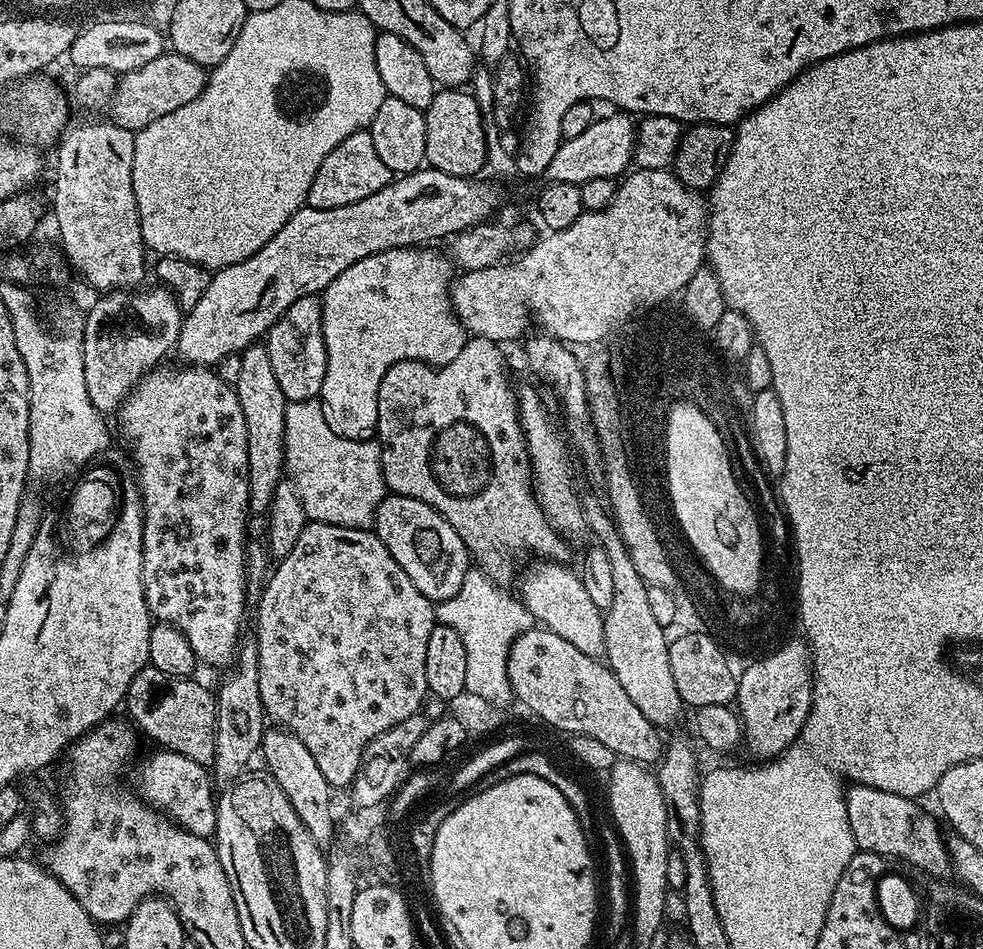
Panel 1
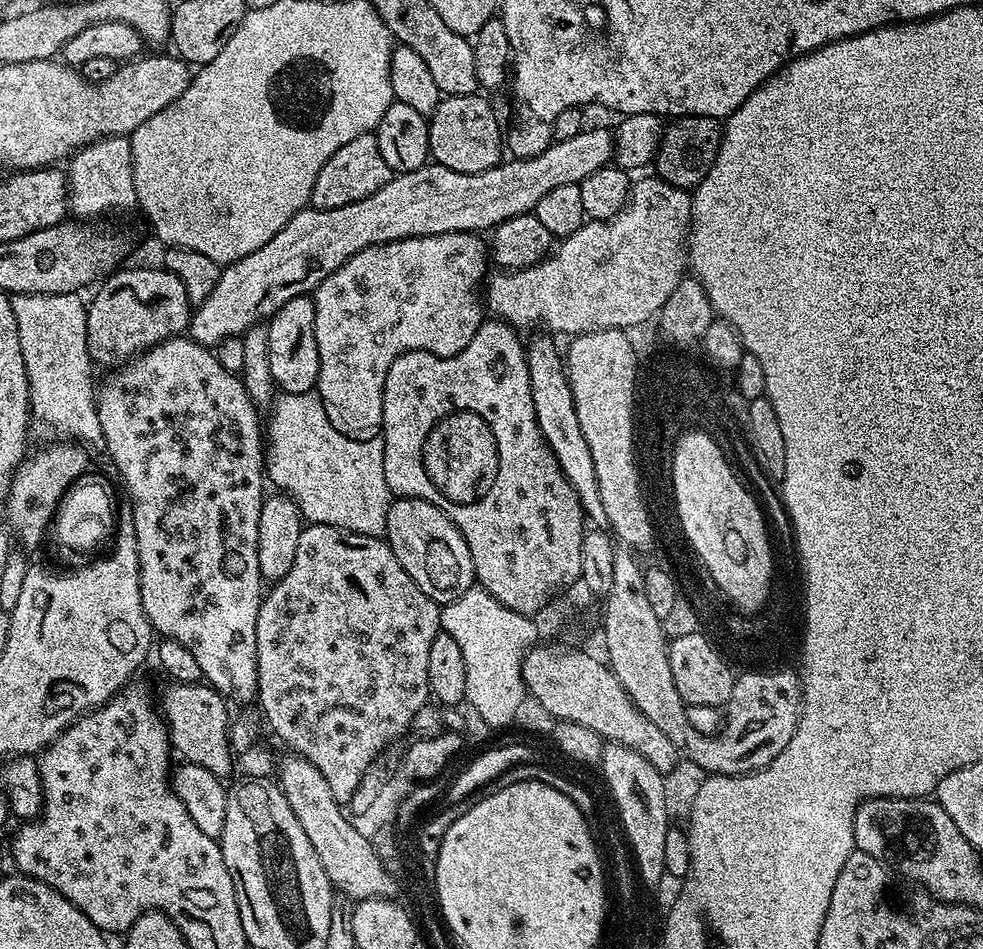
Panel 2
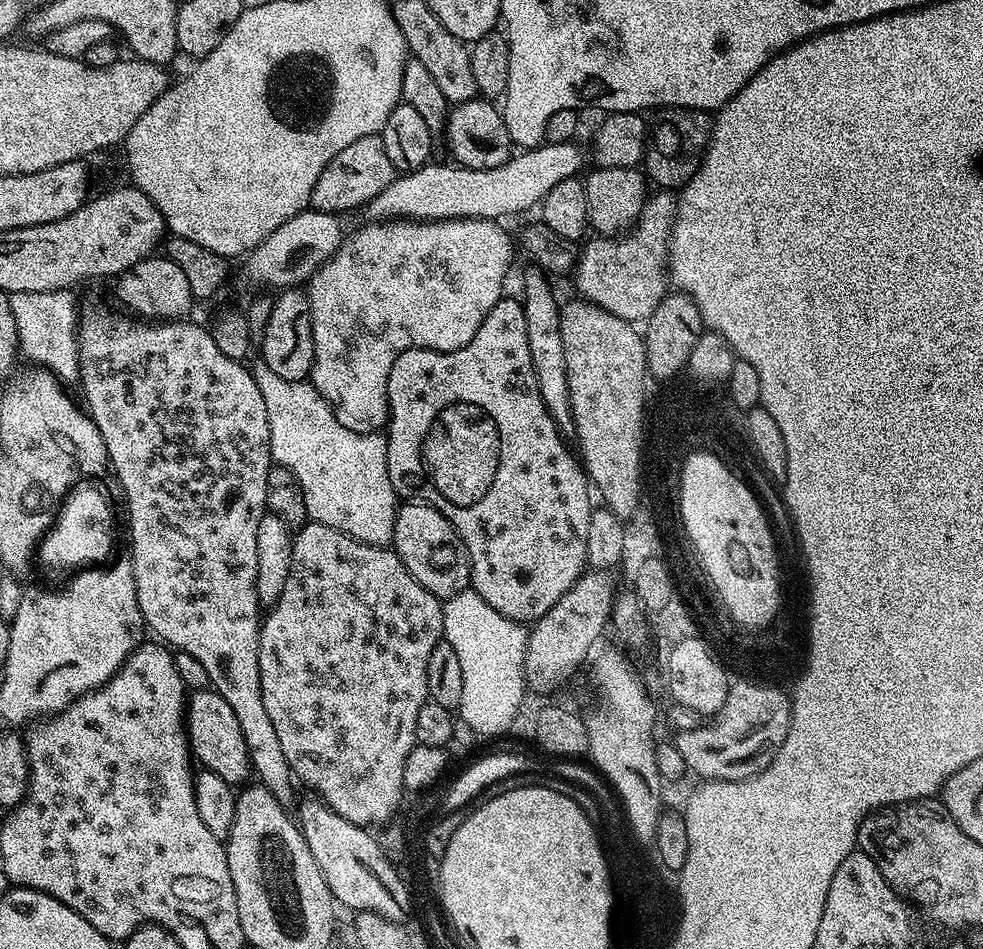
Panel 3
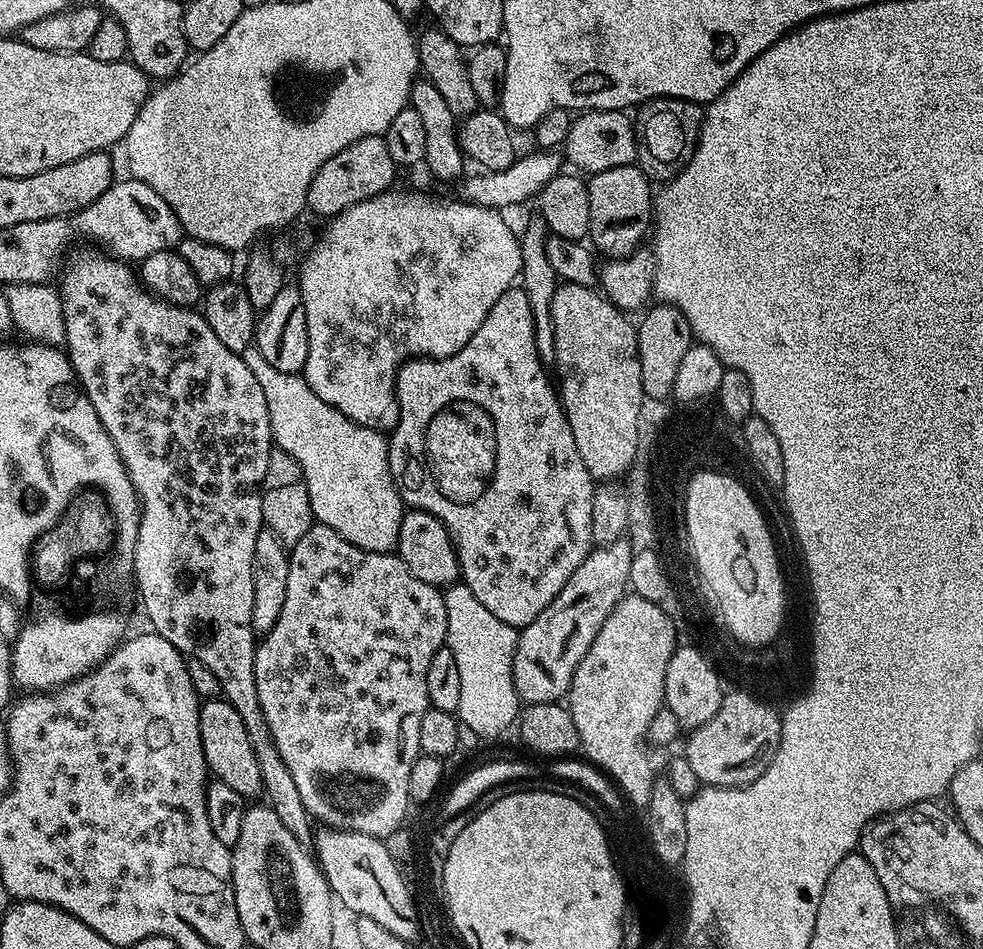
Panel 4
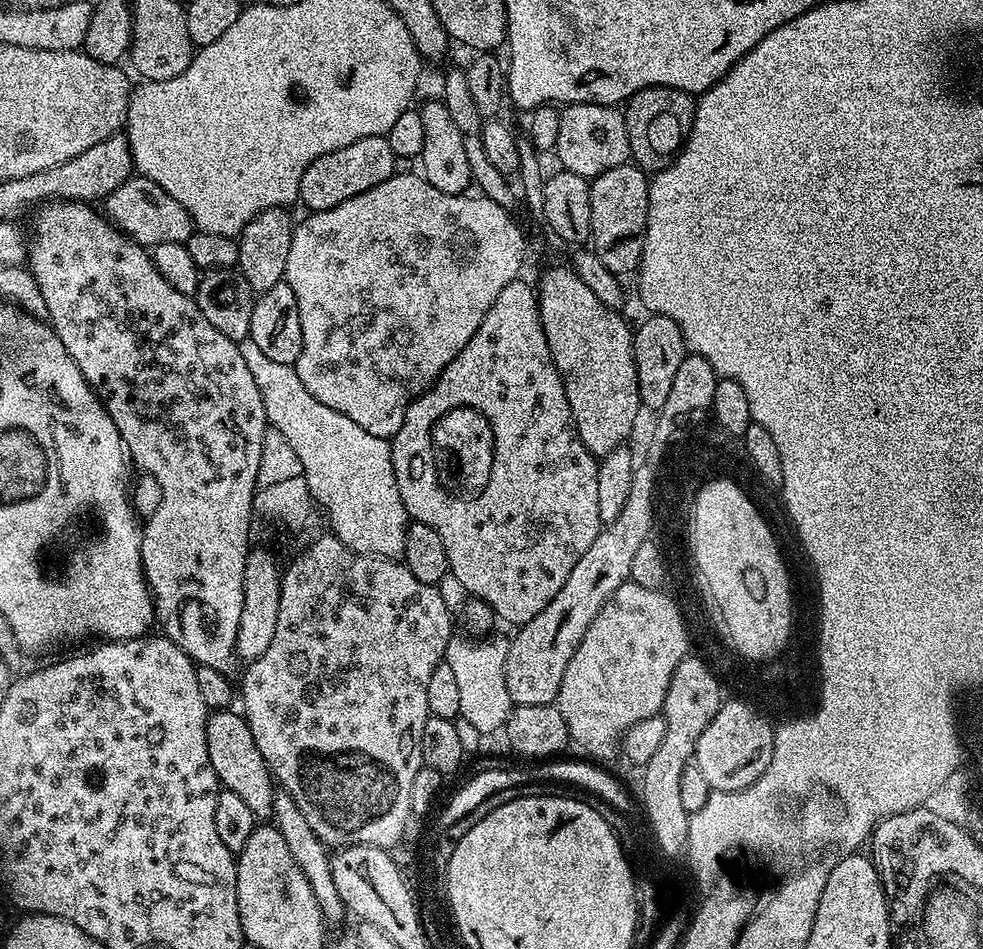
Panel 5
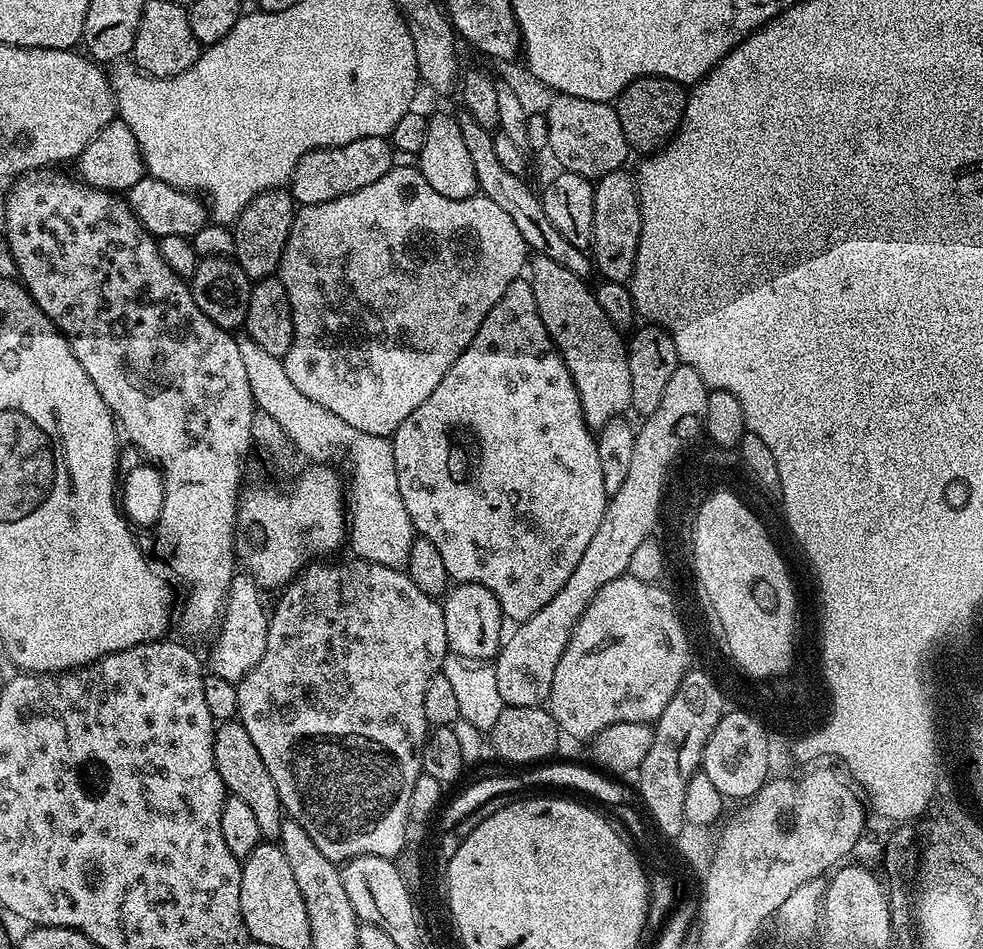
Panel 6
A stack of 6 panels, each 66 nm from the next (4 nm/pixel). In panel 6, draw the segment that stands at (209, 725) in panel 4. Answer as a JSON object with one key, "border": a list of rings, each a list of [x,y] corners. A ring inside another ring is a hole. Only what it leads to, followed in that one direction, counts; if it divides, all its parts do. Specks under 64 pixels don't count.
{"border":[[[233,718],[216,724],[214,762],[218,766],[218,774],[222,774],[225,789],[231,795],[242,798],[242,802],[246,802],[249,809],[258,817],[258,827],[262,829],[264,840],[279,841],[286,813],[278,798],[278,786],[274,786],[274,778],[270,778],[270,770],[266,770],[262,754],[258,754],[250,734],[246,734],[246,726],[242,726],[239,719]]]}

